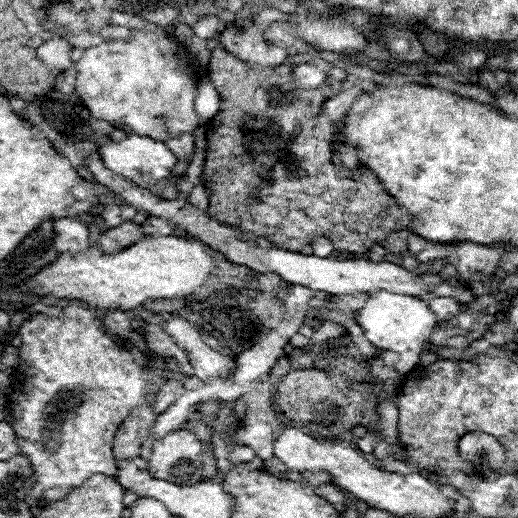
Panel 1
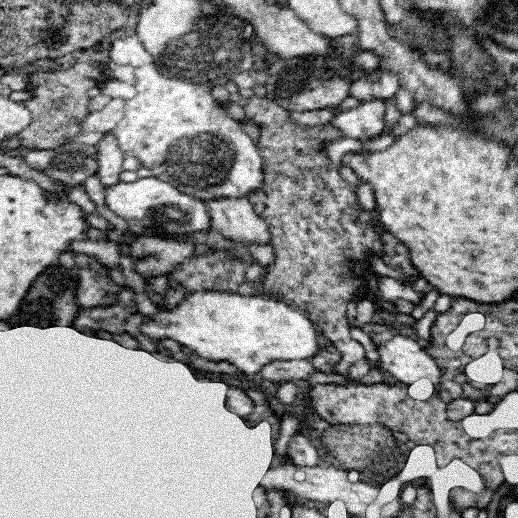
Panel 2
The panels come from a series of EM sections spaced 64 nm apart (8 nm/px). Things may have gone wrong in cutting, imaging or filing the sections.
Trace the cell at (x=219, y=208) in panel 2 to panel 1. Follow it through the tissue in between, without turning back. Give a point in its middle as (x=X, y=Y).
(x=183, y=146)

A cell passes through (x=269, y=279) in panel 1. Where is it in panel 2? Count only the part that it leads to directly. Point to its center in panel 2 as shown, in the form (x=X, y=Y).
(x=327, y=358)

